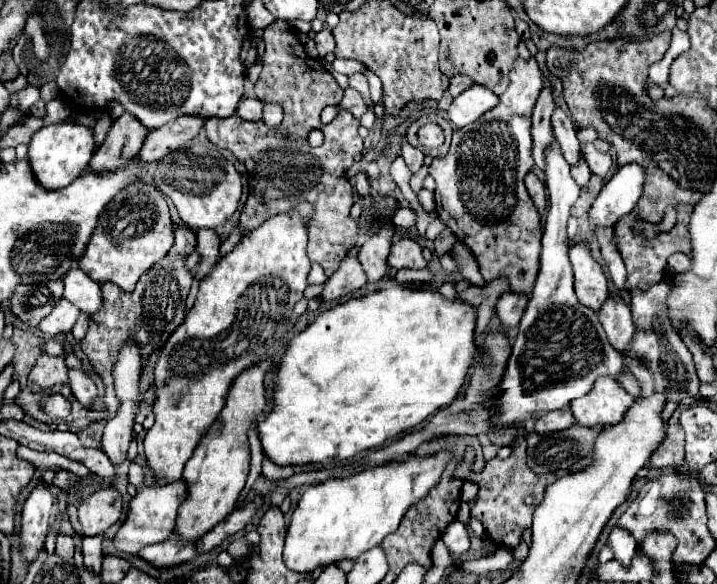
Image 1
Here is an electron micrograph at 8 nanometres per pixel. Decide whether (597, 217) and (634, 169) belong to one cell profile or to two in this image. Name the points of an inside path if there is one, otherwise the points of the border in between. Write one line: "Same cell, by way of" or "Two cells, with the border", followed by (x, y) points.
Same cell, by way of (601, 206)

